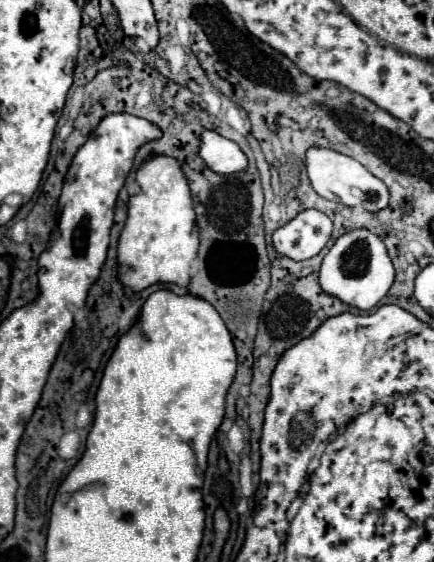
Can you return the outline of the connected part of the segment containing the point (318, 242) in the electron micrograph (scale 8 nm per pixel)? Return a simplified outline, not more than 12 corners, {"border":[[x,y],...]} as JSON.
{"border":[[318,209],[300,211],[276,229],[280,255],[304,261],[332,237]]}

